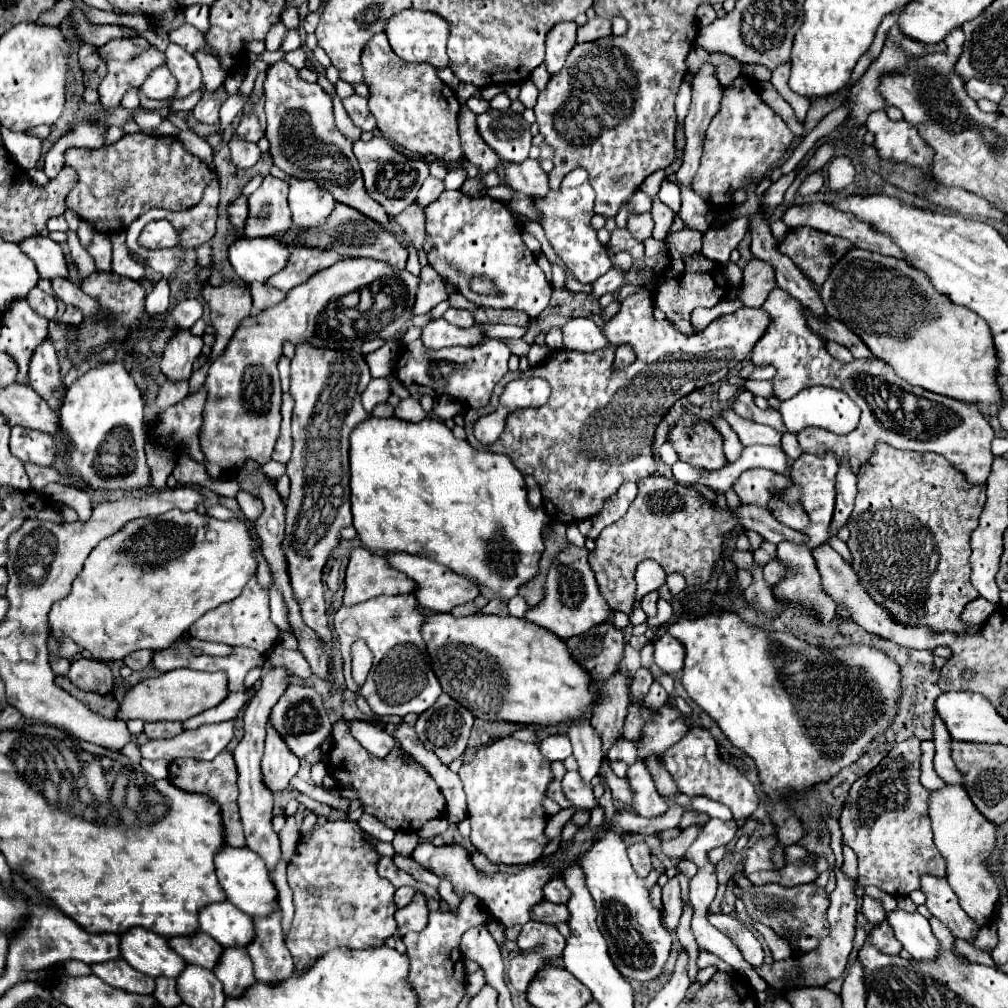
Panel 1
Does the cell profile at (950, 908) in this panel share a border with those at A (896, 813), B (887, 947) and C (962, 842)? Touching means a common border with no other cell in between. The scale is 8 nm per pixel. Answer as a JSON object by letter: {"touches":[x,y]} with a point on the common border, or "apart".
{"A":{"touches":[931,874]},"B":"apart","C":{"touches":[960,904]}}

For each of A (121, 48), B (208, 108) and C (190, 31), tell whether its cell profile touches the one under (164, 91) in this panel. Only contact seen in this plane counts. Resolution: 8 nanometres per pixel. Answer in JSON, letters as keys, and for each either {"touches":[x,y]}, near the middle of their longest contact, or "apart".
{"A":"apart","B":"apart","C":"apart"}

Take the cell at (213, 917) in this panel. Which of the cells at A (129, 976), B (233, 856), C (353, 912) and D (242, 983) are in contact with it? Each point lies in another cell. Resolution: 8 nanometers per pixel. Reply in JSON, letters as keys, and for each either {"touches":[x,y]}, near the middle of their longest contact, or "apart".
{"A":"apart","B":{"touches":[238,908]},"C":"apart","D":{"touches":[235,946]}}

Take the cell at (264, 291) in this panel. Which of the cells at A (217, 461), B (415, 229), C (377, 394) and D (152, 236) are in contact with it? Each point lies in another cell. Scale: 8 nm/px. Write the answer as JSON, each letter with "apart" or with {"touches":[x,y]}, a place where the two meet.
{"A":{"touches":[270,307]},"B":"apart","C":"apart","D":"apart"}

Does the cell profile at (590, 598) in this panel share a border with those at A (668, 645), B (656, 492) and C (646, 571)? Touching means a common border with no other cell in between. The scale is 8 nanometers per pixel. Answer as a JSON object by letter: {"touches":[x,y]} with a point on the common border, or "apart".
{"A":"apart","B":{"touches":[597,583]},"C":"apart"}

